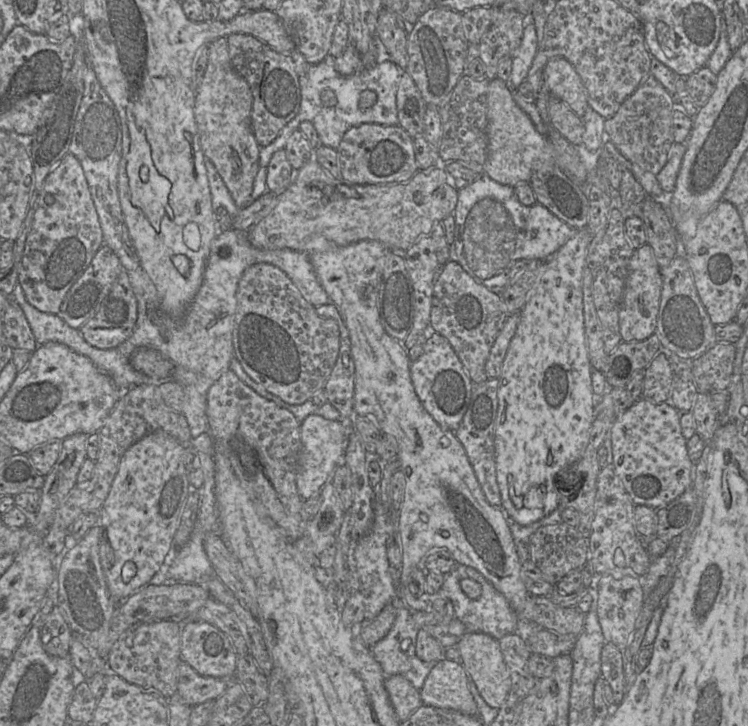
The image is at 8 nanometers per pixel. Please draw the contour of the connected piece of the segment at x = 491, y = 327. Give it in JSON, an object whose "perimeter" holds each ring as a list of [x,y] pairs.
{"perimeter":[[[449,260],[435,273],[429,329],[449,341],[474,384],[488,379],[485,364],[508,316],[499,294],[476,282],[456,261]]]}

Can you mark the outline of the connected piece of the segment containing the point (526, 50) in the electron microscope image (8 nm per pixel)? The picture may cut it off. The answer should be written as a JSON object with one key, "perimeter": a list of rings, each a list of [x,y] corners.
{"perimeter":[[[527,20],[524,27],[522,41],[518,49],[513,53],[512,71],[508,85],[518,88],[526,80],[529,69],[537,54],[538,39],[534,23]]]}

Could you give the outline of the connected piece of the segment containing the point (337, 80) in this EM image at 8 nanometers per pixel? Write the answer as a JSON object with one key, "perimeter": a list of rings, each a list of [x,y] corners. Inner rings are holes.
{"perimeter":[[[382,51],[382,59],[380,62],[376,63],[371,67],[366,67],[365,69],[357,73],[354,73],[352,75],[342,76],[334,69],[334,59],[335,58],[331,57],[328,54],[328,56],[320,63],[310,65],[306,75],[299,78],[300,89],[301,89],[301,104],[300,104],[299,112],[290,122],[286,124],[286,126],[280,131],[278,136],[275,138],[275,140],[272,143],[270,143],[265,147],[260,148],[259,170],[254,180],[253,191],[251,194],[251,201],[258,199],[267,191],[266,180],[267,180],[267,170],[268,170],[269,162],[276,151],[284,149],[289,137],[296,129],[299,129],[299,125],[301,122],[303,121],[311,122],[319,135],[322,145],[333,148],[335,150],[339,146],[345,132],[349,130],[351,127],[358,126],[363,123],[380,124],[384,126],[399,125],[398,111],[397,111],[397,105],[396,105],[396,94],[401,80],[402,71],[404,70],[401,70],[388,57],[384,57],[383,51]],[[325,88],[329,88],[334,91],[337,98],[336,106],[324,107],[322,105],[320,101],[320,94],[322,90]],[[365,90],[374,91],[377,95],[377,99],[373,106],[369,108],[360,108],[359,106],[360,94]]]}

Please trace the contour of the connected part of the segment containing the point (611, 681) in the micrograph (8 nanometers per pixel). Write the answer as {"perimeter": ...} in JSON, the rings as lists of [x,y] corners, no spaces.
{"perimeter":[[[607,642],[601,651],[601,676],[613,692],[614,706],[620,705],[626,693],[622,651]]]}

